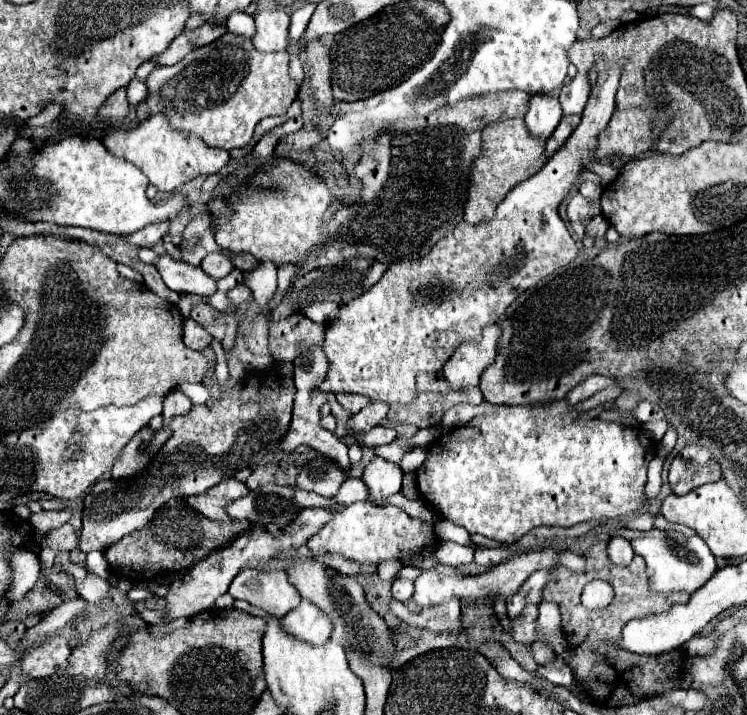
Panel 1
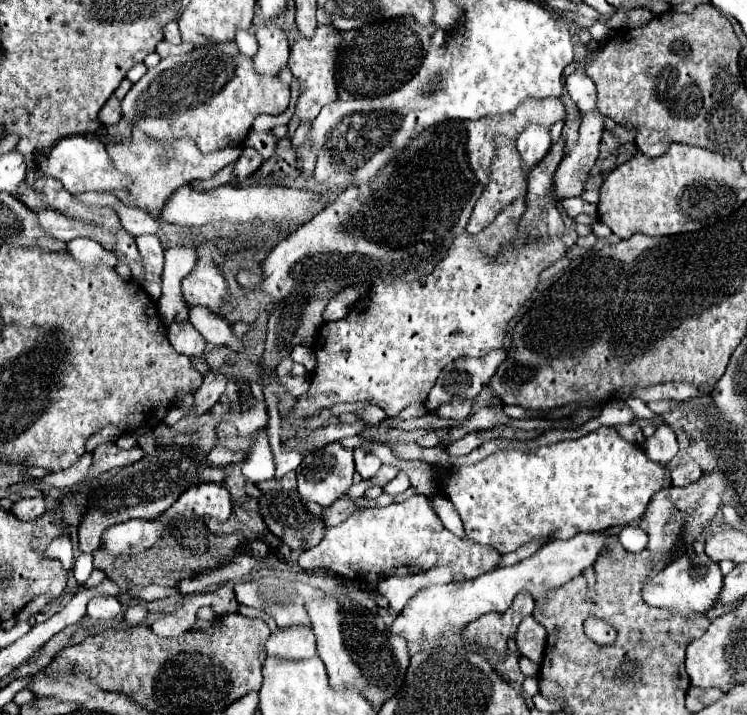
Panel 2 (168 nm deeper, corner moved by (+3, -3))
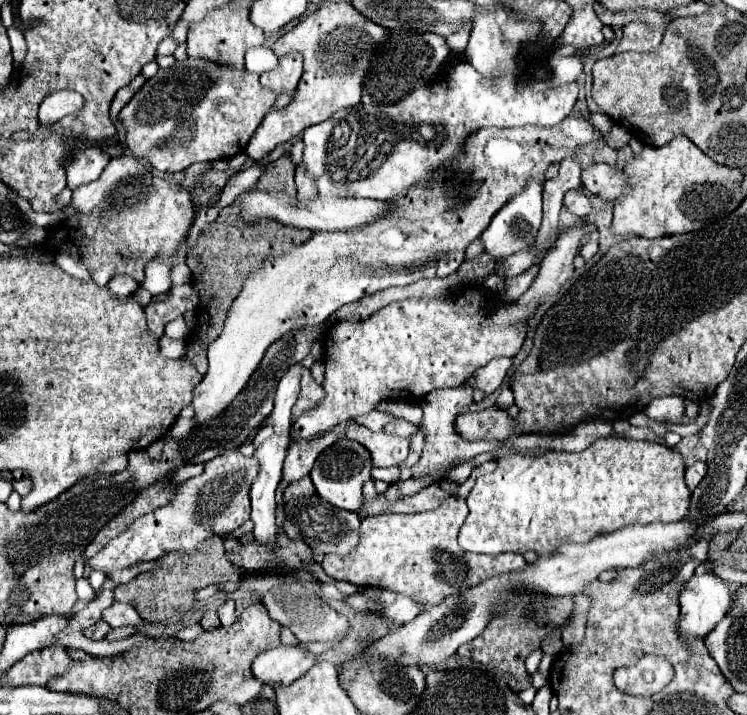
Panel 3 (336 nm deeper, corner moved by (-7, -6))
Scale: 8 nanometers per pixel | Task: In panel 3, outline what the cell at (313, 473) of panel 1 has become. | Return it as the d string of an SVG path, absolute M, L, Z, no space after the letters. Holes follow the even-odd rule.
M341 438L339 442L335 442L331 448L327 448L325 452L319 454L319 458L315 460L315 466L311 470L311 480L313 486L317 490L317 494L331 502L335 508L343 508L349 512L357 512L359 504L363 502L363 494L361 494L361 486L365 480L371 478L371 456L369 452L359 446L359 442L349 440L349 438Z

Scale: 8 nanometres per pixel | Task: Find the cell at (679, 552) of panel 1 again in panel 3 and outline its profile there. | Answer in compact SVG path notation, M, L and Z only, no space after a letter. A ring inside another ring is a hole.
M695 574L683 586L683 592L679 594L679 606L679 630L685 636L705 638L731 608L729 584L715 574Z

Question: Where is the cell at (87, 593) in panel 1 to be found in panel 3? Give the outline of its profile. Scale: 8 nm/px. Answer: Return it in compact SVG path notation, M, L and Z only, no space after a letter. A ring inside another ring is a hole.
M113 602L107 610L103 610L103 620L111 626L111 628L121 628L121 626L139 626L143 620L141 616L135 612L135 608L131 604L123 604L123 602Z

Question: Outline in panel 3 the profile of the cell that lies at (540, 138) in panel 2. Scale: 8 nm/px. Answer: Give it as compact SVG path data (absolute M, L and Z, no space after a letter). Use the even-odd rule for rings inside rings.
M533 180L529 186L523 188L523 192L513 196L505 204L505 208L501 208L493 216L491 224L483 230L481 240L483 240L485 252L489 252L497 260L505 260L511 254L515 254L523 248L529 248L535 242L539 226L541 226L541 218L543 218L541 204L543 204L543 180Z

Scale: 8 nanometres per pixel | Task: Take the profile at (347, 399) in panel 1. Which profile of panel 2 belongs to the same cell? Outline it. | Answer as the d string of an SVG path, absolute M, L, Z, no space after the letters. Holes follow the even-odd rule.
M369 405L369 407L363 409L359 415L361 415L361 419L367 421L369 425L379 425L379 423L387 417L385 411L383 411L379 405Z

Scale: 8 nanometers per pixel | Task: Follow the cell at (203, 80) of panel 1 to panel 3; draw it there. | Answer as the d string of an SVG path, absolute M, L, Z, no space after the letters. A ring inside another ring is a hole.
M187 58L187 60L183 60L183 62L175 62L175 64L173 64L171 68L167 68L167 70L159 70L151 80L147 80L145 86L143 86L143 88L131 98L131 102L121 110L119 120L121 120L121 124L123 124L125 130L127 130L127 146L129 146L129 150L133 152L135 158L145 158L153 168L157 168L157 170L161 170L161 172L181 172L181 170L185 170L187 166L191 166L191 164L195 164L195 162L229 160L229 158L233 158L235 154L245 152L247 142L249 142L251 136L255 134L255 130L257 130L257 126L261 124L263 116L273 108L275 100L277 100L277 94L275 94L273 90L261 86L261 84L259 84L259 76L255 76L255 74L249 74L249 72L243 70L243 72L235 72L235 78L233 78L233 76L231 76L231 68L227 68L227 66L221 66L221 64L211 62L211 60Z

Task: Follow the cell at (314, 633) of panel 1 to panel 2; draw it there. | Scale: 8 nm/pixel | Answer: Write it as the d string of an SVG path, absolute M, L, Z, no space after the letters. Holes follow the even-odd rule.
M303 627L279 629L267 639L265 653L287 661L309 659L315 655L315 635L311 629L303 629Z

